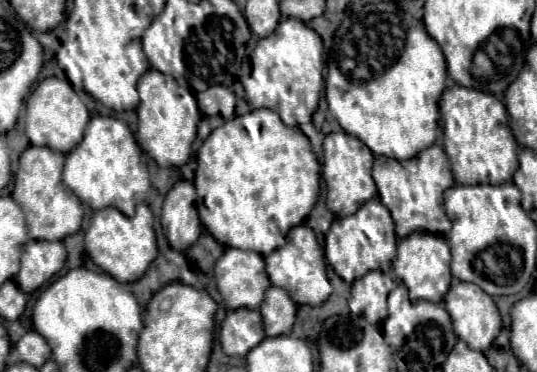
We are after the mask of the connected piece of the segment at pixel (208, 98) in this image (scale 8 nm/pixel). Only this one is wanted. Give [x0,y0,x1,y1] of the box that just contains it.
[196,84,235,119]

